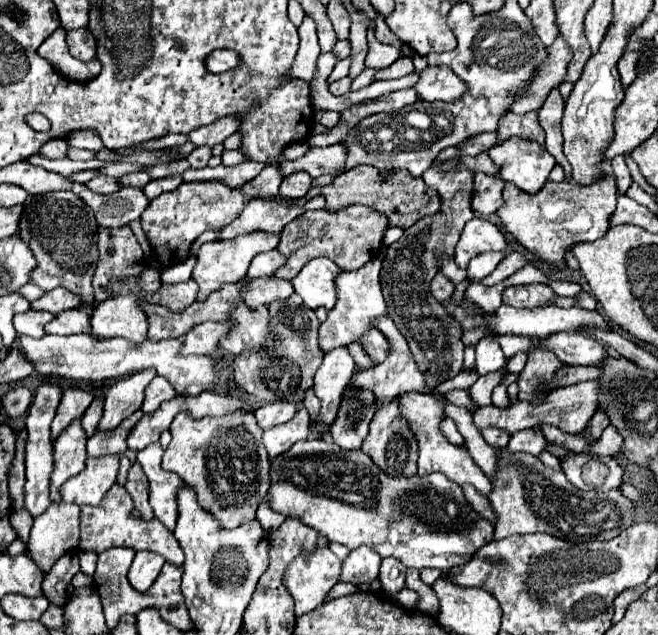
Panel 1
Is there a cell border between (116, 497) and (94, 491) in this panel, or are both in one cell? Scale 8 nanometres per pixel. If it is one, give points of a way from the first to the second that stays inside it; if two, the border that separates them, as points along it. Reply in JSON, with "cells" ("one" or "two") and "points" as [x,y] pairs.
{"cells":"two","points":[[81,508],[84,505],[99,505],[102,502],[104,495],[115,484],[117,484]]}

